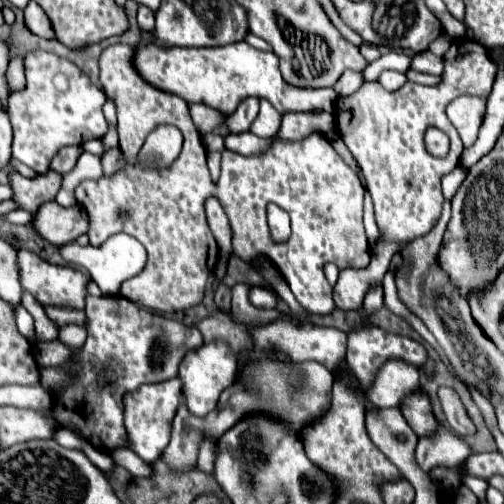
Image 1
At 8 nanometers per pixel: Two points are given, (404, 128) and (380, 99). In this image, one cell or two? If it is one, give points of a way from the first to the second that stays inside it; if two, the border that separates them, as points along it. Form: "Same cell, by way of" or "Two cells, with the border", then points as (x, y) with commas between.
Same cell, by way of (392, 115)

